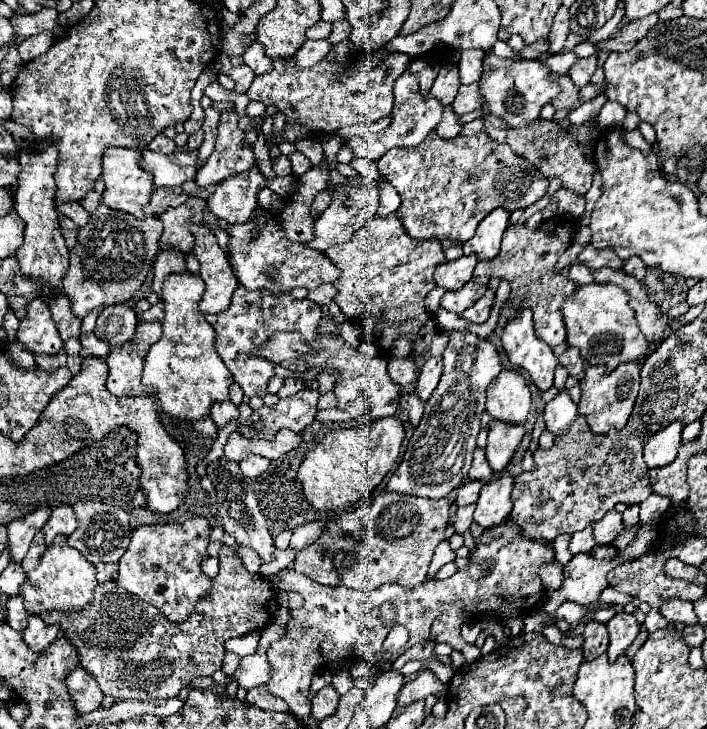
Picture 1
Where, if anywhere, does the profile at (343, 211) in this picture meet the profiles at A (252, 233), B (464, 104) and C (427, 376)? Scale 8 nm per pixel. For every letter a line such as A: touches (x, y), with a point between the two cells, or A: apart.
A: touches (314, 249)
B: apart
C: apart

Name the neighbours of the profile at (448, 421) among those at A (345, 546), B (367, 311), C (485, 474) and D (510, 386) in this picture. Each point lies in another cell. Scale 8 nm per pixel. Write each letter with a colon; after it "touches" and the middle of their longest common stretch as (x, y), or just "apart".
A: touches (415, 495)
B: touches (445, 341)
C: touches (471, 462)
D: touches (488, 386)

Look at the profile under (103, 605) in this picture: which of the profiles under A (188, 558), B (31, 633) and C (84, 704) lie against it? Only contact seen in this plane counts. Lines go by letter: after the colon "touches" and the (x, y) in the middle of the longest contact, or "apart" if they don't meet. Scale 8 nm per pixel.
A: touches (159, 609)
B: touches (51, 623)
C: touches (93, 678)

